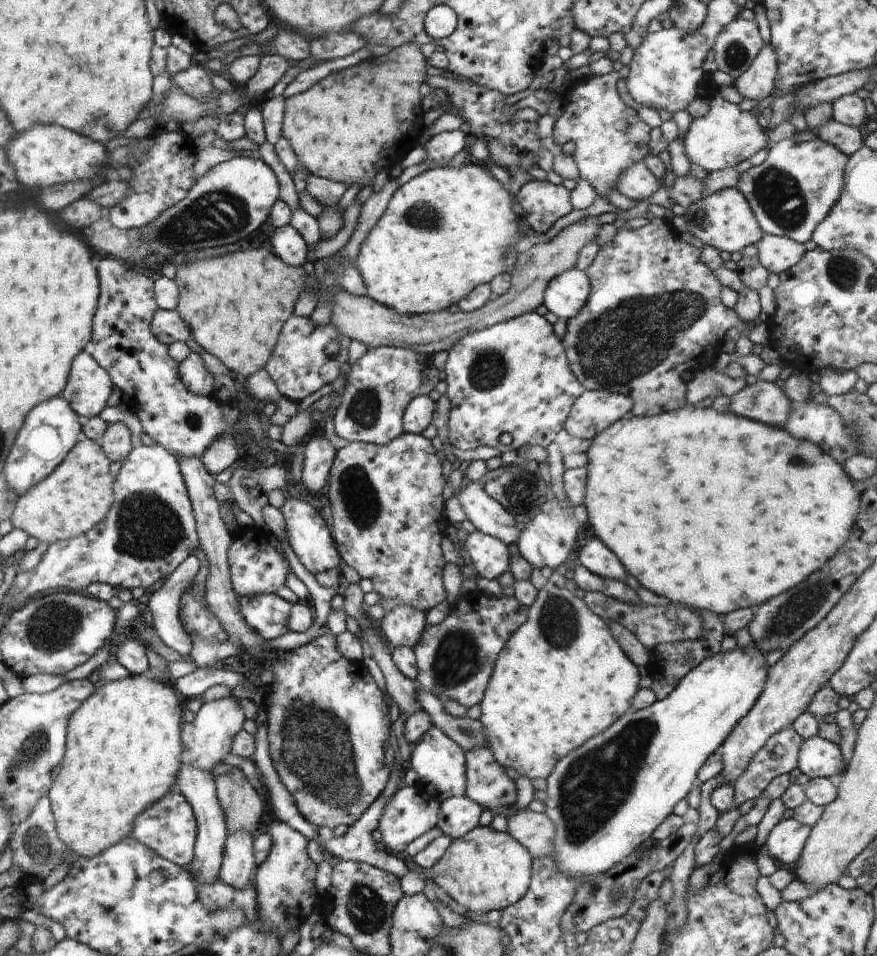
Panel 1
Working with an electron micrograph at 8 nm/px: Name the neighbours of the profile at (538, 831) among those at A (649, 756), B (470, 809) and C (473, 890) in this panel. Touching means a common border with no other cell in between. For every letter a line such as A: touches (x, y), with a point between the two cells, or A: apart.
A: touches (554, 831)
B: apart
C: touches (521, 843)

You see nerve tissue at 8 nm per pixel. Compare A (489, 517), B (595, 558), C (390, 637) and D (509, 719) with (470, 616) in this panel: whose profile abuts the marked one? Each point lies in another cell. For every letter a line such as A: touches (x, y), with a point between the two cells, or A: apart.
A: apart
B: apart
C: touches (420, 636)
D: touches (499, 651)

